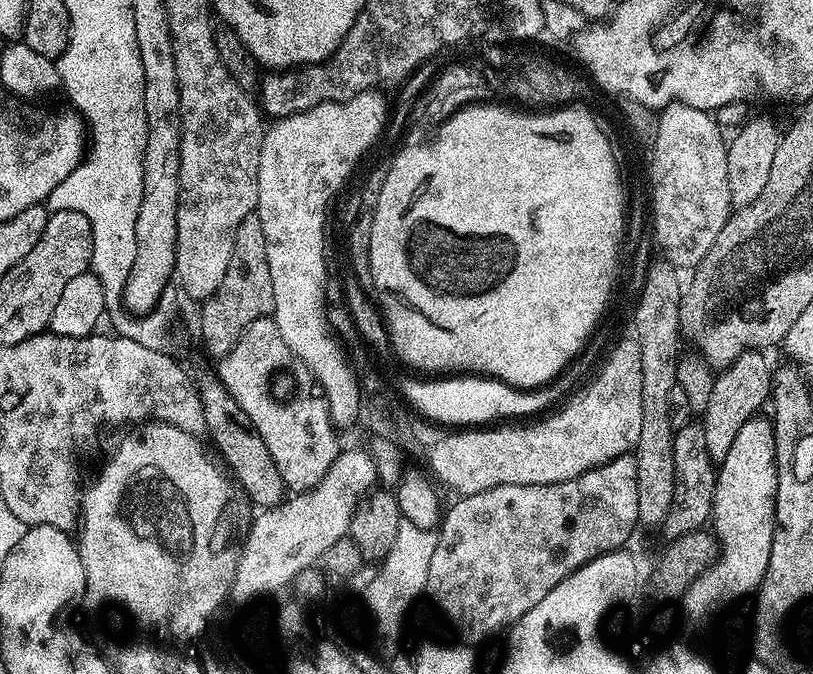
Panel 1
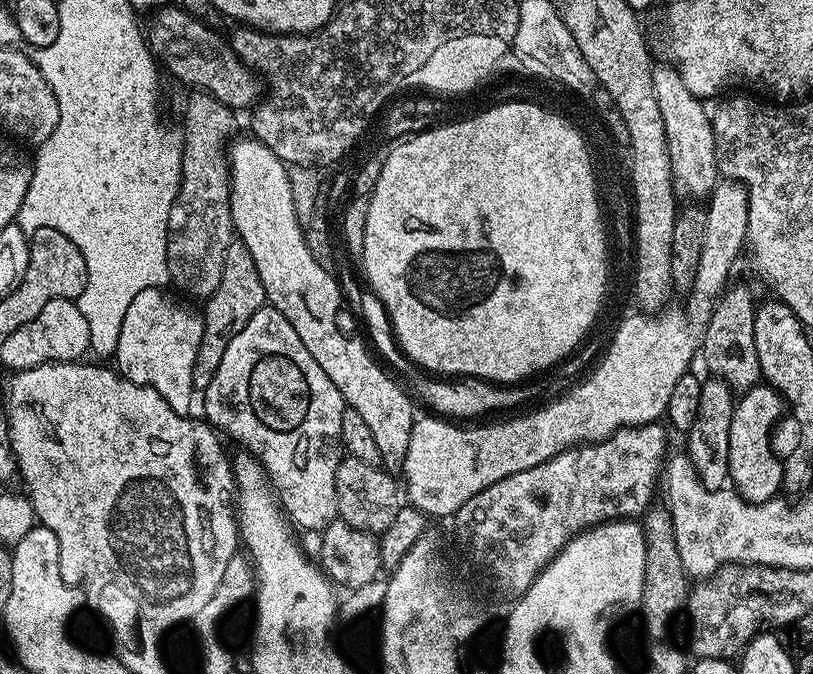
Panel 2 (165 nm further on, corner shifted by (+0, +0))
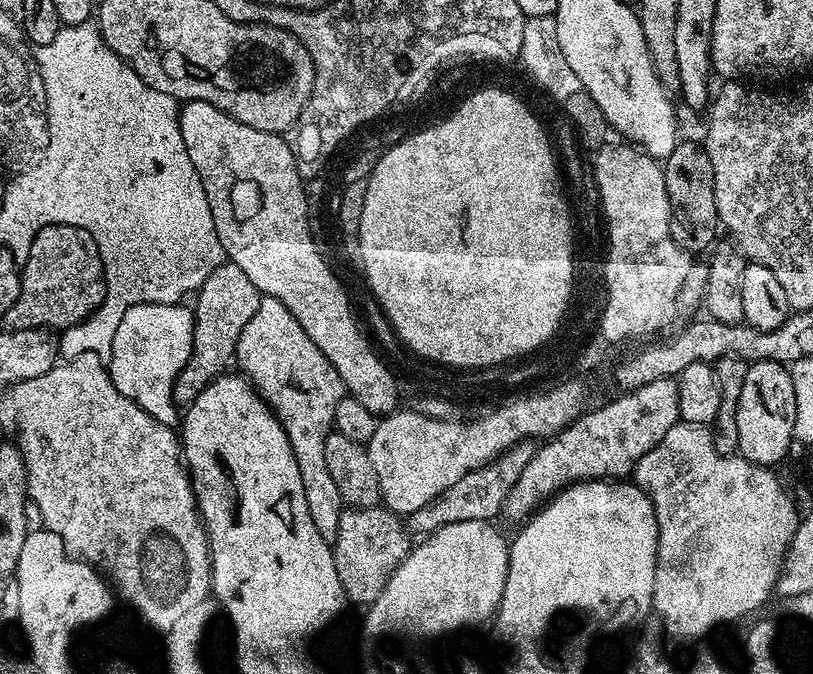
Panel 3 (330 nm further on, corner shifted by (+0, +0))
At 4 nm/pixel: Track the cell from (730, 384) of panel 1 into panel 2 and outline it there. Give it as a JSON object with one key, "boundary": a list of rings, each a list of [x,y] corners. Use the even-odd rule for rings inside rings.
{"boundary":[[[734,284],[725,287],[716,301],[710,322],[704,331],[702,356],[708,359],[708,368],[712,371],[709,373],[713,377],[725,380],[733,393],[743,394],[762,380],[758,350],[754,350],[754,318],[758,300],[752,297],[746,285]]]}

